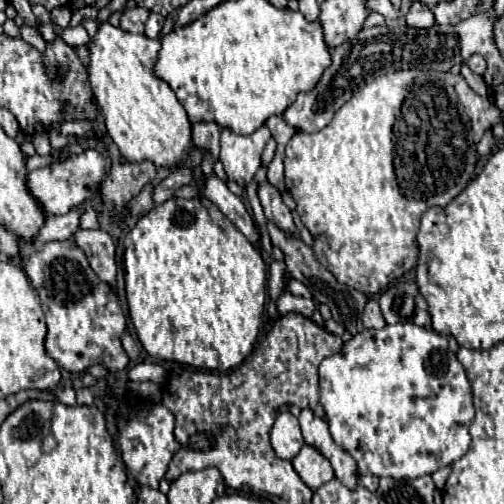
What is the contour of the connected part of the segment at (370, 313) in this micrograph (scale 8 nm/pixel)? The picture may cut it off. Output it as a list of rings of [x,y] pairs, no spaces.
[[[369,300],[367,302],[365,312],[363,312],[363,326],[365,328],[383,328],[385,326],[385,320],[381,316],[377,300]]]

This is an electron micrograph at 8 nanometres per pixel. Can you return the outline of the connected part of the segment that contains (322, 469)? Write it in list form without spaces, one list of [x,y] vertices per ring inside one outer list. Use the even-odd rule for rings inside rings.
[[[305,444],[301,448],[301,452],[291,460],[291,464],[293,464],[295,472],[301,476],[301,480],[311,490],[317,490],[319,486],[333,480],[333,468],[331,468],[329,460],[313,446]]]

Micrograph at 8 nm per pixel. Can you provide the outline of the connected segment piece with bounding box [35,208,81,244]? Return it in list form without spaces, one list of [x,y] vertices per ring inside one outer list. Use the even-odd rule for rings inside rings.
[[[73,208],[71,212],[55,218],[45,218],[45,224],[41,226],[39,234],[35,236],[35,242],[45,244],[51,240],[69,240],[73,232],[79,228],[79,216],[81,208]]]

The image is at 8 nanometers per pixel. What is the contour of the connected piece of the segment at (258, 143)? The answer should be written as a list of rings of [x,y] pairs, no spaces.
[[[261,126],[249,136],[235,134],[229,128],[221,130],[221,162],[229,180],[235,180],[239,186],[247,186],[257,170],[261,168],[261,152],[265,142],[271,138],[267,126]]]

